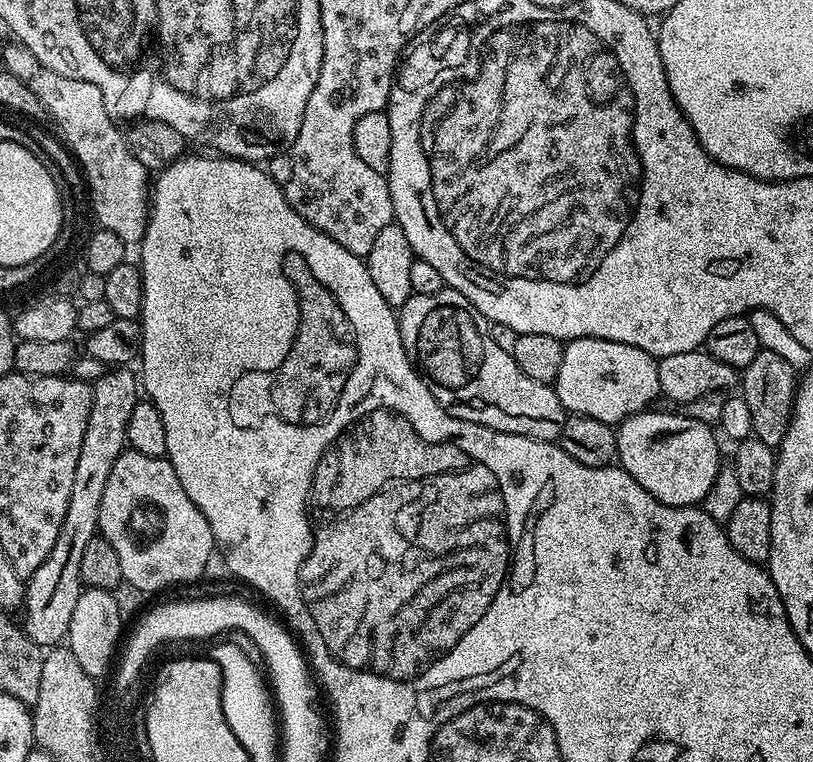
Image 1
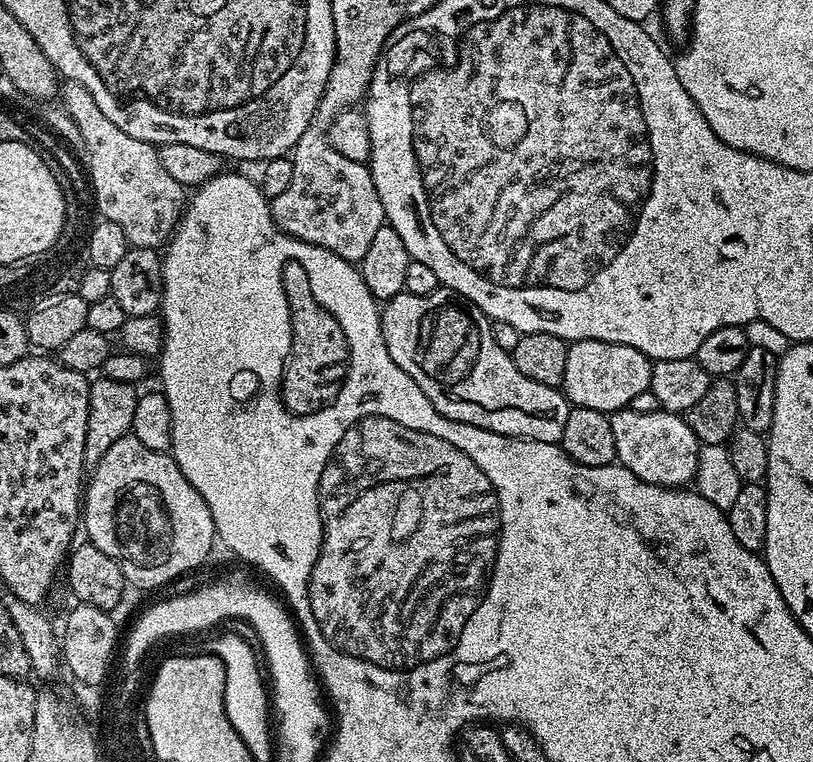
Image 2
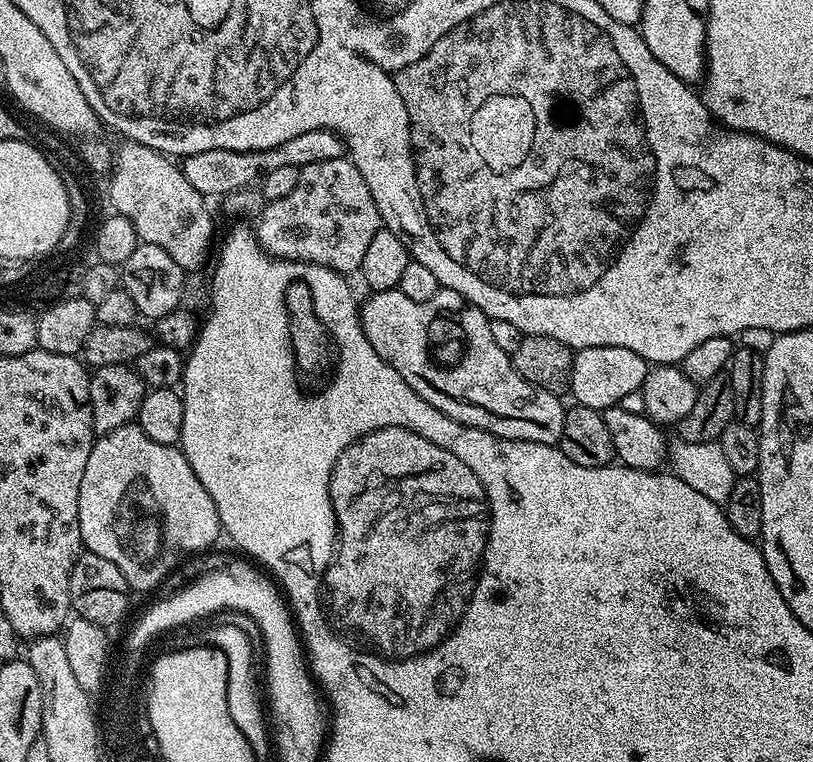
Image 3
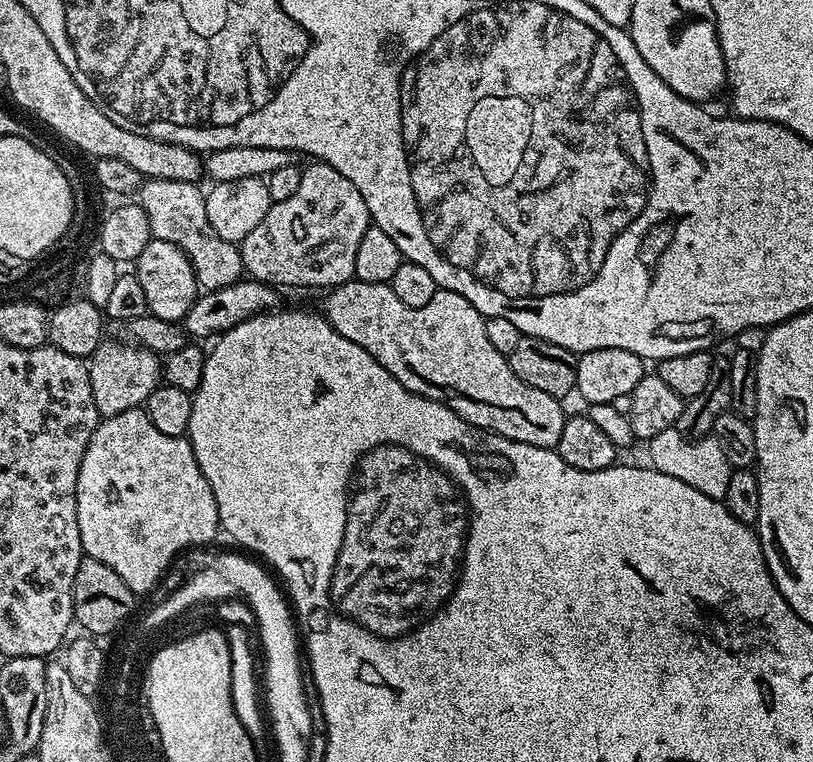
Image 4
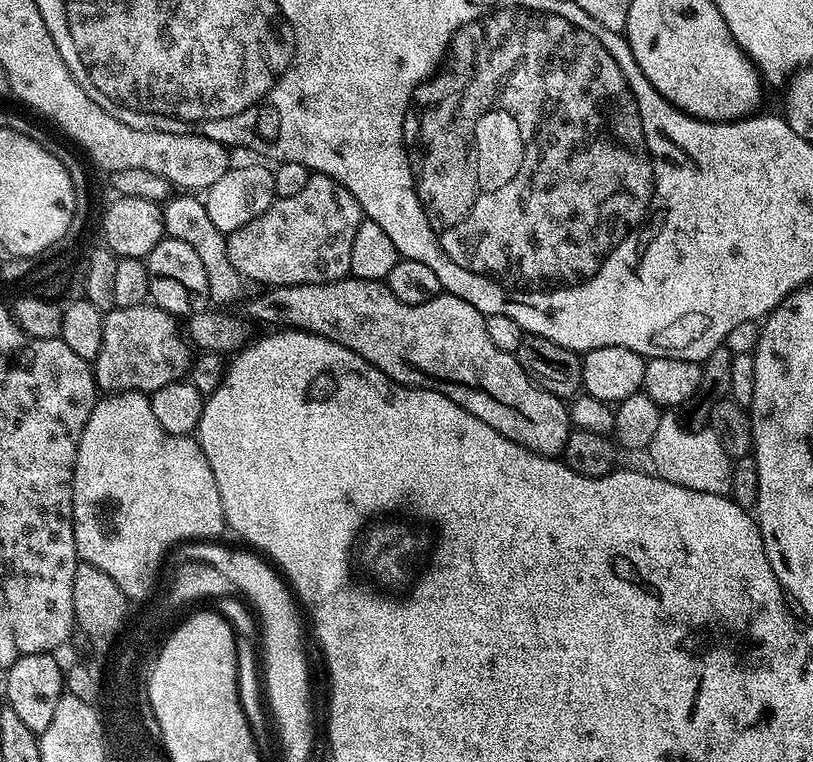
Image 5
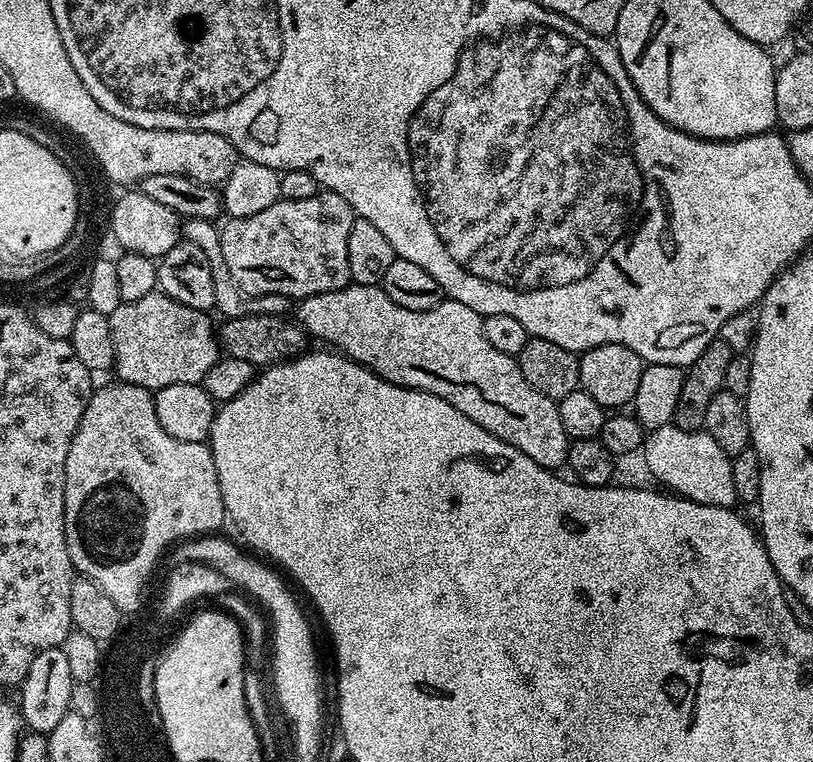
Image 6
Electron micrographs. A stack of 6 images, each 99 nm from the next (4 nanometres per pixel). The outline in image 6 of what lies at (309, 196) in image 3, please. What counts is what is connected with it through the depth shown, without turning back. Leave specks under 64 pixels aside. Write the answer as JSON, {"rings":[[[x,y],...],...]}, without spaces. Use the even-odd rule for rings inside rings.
{"rings":[[[317,190],[310,198],[278,199],[272,206],[267,206],[266,210],[250,214],[249,217],[229,219],[229,224],[220,228],[222,258],[226,262],[226,270],[230,270],[242,290],[252,296],[282,294],[299,302],[306,296],[345,288],[352,278],[346,242],[350,238],[350,226],[357,218],[350,202],[346,202],[342,194],[327,190]]]}

